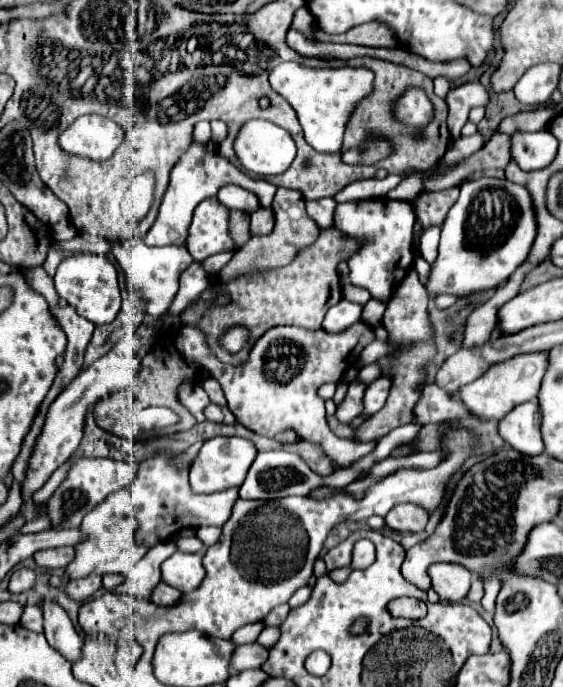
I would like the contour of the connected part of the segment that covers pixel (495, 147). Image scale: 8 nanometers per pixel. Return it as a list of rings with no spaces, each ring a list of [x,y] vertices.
[[[494,133],[486,143],[486,147],[481,149],[464,161],[460,161],[454,169],[442,173],[432,173],[432,177],[422,183],[424,191],[436,191],[436,189],[446,189],[452,185],[458,185],[462,179],[470,177],[476,171],[494,168],[504,169],[504,165],[512,159],[510,155],[510,133]]]

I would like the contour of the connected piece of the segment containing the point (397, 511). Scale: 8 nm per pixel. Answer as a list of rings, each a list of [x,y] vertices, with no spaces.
[[[400,503],[402,507],[392,508],[392,513],[388,513],[388,517],[384,517],[386,525],[396,529],[396,531],[410,531],[410,533],[420,533],[424,531],[426,523],[428,523],[428,513],[424,513],[424,509],[412,507],[416,503]]]

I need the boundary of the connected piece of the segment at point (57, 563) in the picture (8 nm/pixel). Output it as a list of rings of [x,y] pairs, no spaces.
[[[60,547],[60,549],[46,549],[34,555],[34,561],[42,569],[62,569],[74,559],[74,547]]]

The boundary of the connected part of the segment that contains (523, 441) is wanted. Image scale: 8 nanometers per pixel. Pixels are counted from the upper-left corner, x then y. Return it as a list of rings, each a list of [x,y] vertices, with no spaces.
[[[524,403],[512,409],[500,421],[500,435],[520,453],[540,455],[544,451],[540,427],[542,427],[540,407],[536,403]]]

